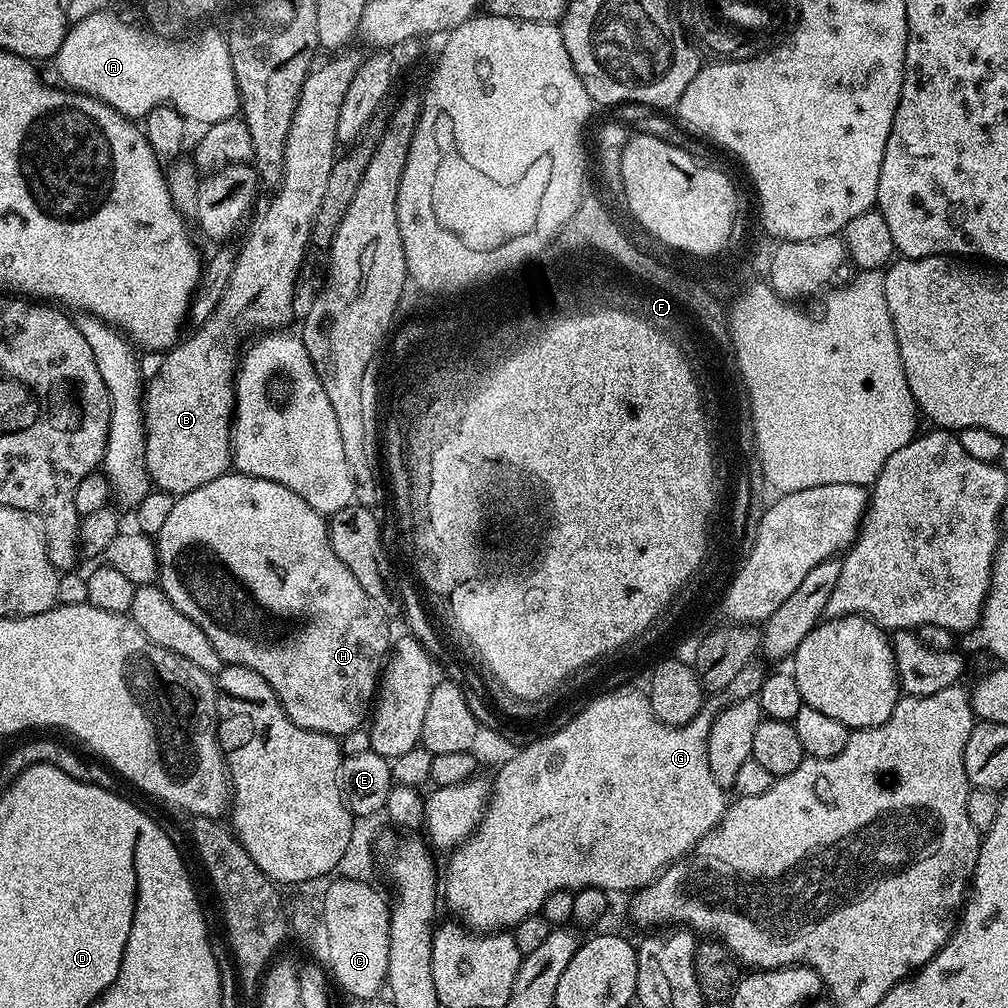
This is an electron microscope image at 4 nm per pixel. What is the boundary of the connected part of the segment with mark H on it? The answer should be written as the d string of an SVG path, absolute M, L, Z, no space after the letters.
M229 470L223 476L214 478L214 482L206 482L206 486L198 486L198 490L190 490L184 496L176 497L174 510L170 510L166 522L162 525L160 535L155 537L156 553L160 563L158 583L164 593L210 638L214 650L218 650L221 661L225 665L237 664L254 670L254 674L262 674L274 690L278 702L286 715L298 726L306 730L321 732L337 738L346 735L350 730L361 727L369 719L370 709L378 691L378 681L390 652L390 636L388 640L388 624L384 621L385 613L358 586L358 578L346 570L342 558L334 554L334 546L330 546L328 537L328 520L310 506L294 490L286 490L286 486L278 486L278 482L270 482L266 478L254 478L235 470Z

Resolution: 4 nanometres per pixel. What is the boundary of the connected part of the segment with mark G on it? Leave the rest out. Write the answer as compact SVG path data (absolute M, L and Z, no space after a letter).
M754 659L750 661L746 666L742 666L741 672L739 672L736 677L730 681L730 686L726 686L726 690L722 695L716 694L711 698L705 699L703 708L700 709L700 713L691 720L686 722L682 726L677 728L671 728L669 724L663 724L654 713L652 713L652 704L648 701L647 695L643 691L635 692L634 689L630 688L631 686L621 687L619 690L606 691L603 694L597 695L595 698L589 699L587 703L583 705L583 708L579 713L577 713L568 724L562 726L561 729L557 730L554 733L551 733L548 736L541 736L539 738L533 739L531 742L525 743L522 749L519 749L514 756L505 759L503 763L499 766L500 773L497 774L496 780L492 784L492 795L488 797L488 808L484 811L484 816L480 820L479 826L472 831L472 835L460 845L459 848L455 849L451 853L452 856L448 860L448 873L443 873L442 876L442 900L448 903L448 908L453 912L453 917L459 918L469 929L472 930L512 930L515 929L518 922L522 922L522 918L527 916L537 915L543 909L546 898L550 898L550 894L554 894L558 890L563 888L569 890L575 890L577 888L601 888L604 892L609 894L615 894L615 892L628 892L627 894L635 893L637 890L644 888L647 884L651 884L669 864L676 863L677 860L683 860L689 852L692 851L692 848L698 841L700 841L706 834L710 834L714 831L720 824L720 819L724 817L724 809L726 807L726 796L725 789L718 786L718 782L714 782L714 774L710 774L710 758L708 757L708 739L710 738L710 726L714 722L714 718L719 712L724 709L725 704L732 704L736 700L750 700L756 697L759 697L760 687L764 681L766 675L766 668L763 668L760 665L761 661L759 659Z

